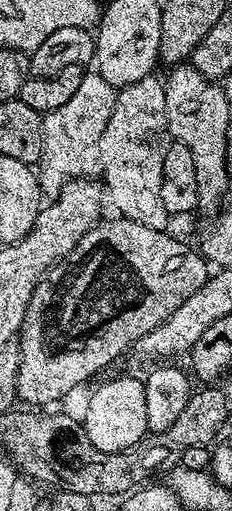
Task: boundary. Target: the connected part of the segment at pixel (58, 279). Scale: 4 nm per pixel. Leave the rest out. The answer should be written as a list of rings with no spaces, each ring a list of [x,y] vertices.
[[[116,218],[102,219],[93,225],[66,256],[57,261],[37,283],[21,323],[19,343],[19,378],[17,395],[29,406],[53,406],[72,388],[85,384],[112,360],[132,349],[143,334],[151,334],[155,326],[167,322],[195,290],[209,281],[210,265],[196,247],[169,236],[168,231],[151,230],[143,222]]]

